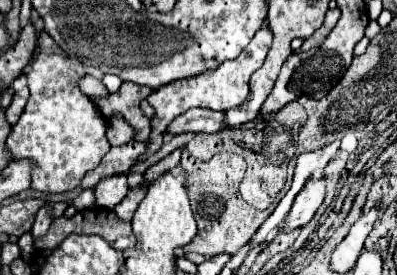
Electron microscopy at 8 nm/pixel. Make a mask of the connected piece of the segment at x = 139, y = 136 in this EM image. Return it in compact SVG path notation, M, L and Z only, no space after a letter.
M125 81L121 85L119 93L109 95L107 99L99 99L99 101L95 99L95 105L105 117L111 117L113 111L121 111L125 121L133 127L133 131L136 133L134 140L145 141L149 137L151 125L150 120L141 112L139 103L141 103L141 99L147 99L151 93L153 93L153 89L149 89L149 87L141 87L131 81Z

